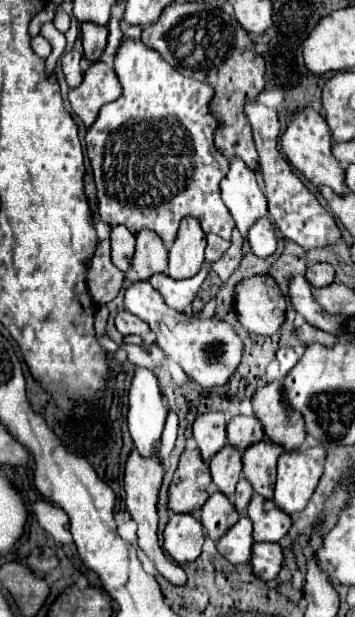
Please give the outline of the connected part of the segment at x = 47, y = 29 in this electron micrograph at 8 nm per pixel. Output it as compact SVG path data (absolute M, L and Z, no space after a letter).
M52 22L45 23L41 27L40 34L42 34L42 36L44 36L44 38L46 38L52 46L51 53L45 60L46 71L50 74L50 76L52 76L55 71L56 63L65 50L66 38L63 33L59 32L55 28Z

